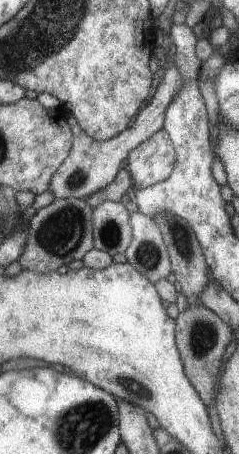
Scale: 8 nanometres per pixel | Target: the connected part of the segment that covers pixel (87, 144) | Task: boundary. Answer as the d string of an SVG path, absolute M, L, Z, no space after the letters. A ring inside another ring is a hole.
M165 50L164 57L166 58L164 73L155 93L153 93L153 97L151 97L151 101L139 110L135 121L131 121L131 125L128 125L121 133L100 142L95 141L78 128L78 123L69 114L66 122L67 125L70 125L70 130L72 131L72 144L67 157L61 162L61 165L59 165L49 180L47 190L53 194L53 197L86 198L94 191L103 189L103 187L113 181L121 161L127 157L127 154L152 133L162 128L165 110L180 88L180 73L175 65L174 55Z

